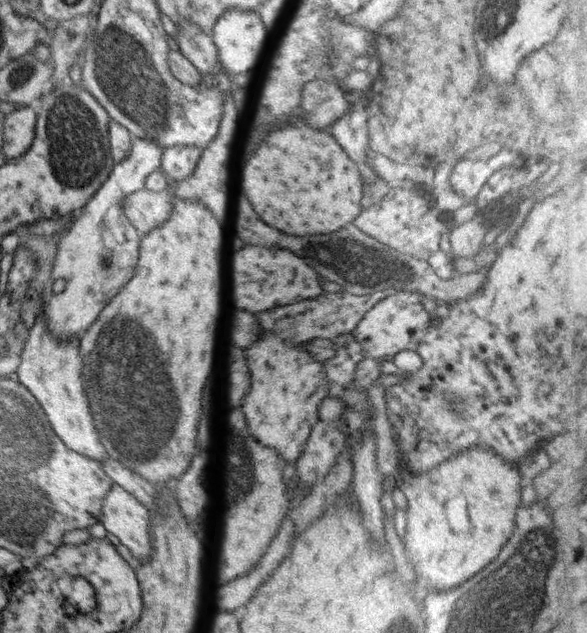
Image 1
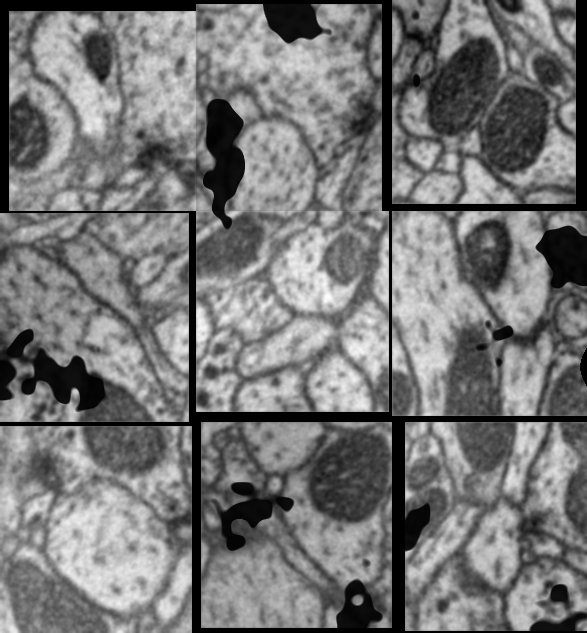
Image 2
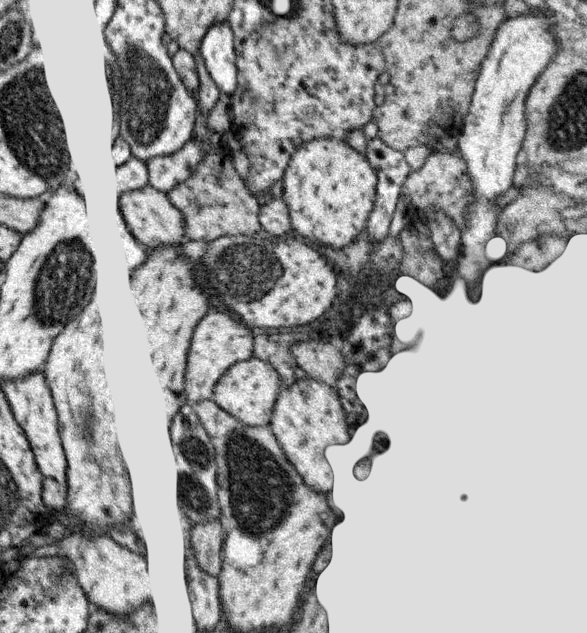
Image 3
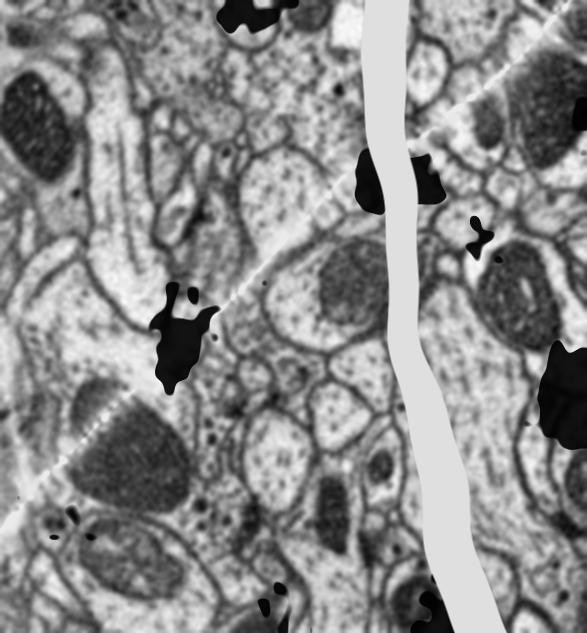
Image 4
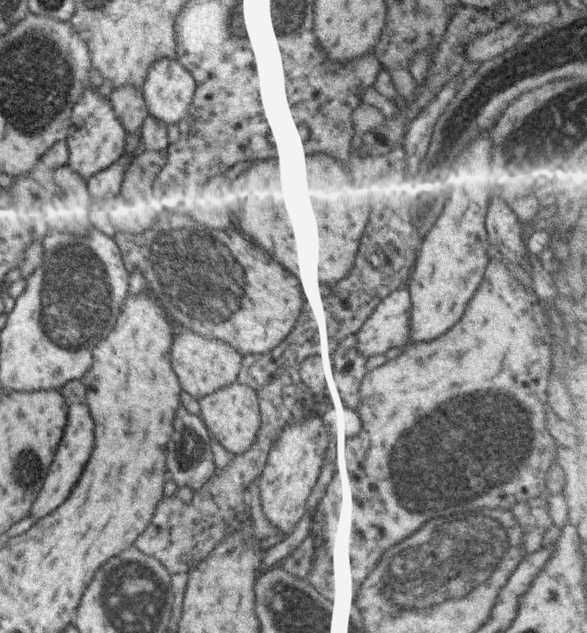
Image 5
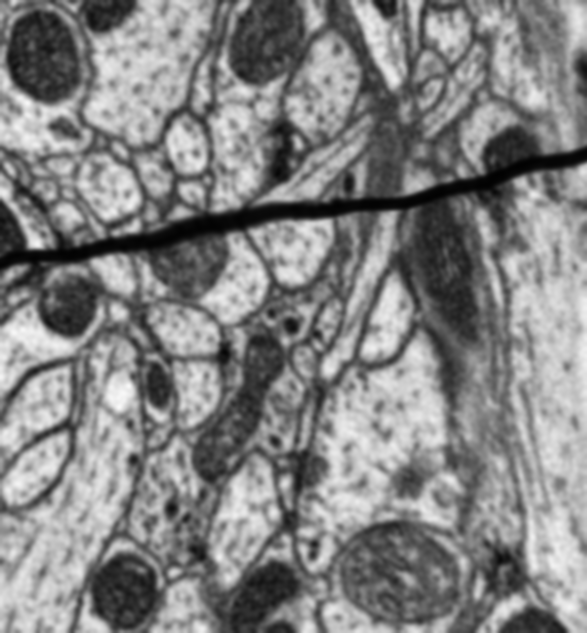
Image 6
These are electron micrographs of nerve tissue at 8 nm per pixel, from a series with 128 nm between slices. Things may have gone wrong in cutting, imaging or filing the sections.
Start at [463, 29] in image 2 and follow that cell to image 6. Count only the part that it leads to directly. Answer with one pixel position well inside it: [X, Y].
[110, 188]

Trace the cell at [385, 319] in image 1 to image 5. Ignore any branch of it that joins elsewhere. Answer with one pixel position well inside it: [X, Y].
[389, 327]

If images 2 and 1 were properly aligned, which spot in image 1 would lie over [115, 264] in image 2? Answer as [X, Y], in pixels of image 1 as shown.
[453, 248]

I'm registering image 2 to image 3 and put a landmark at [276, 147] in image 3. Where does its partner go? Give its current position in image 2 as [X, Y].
[329, 143]

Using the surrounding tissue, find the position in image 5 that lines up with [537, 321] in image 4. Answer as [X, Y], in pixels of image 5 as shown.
[70, 309]

